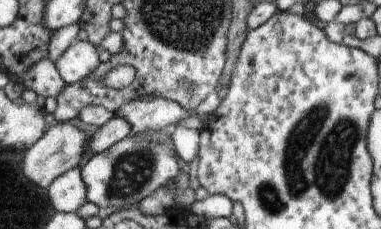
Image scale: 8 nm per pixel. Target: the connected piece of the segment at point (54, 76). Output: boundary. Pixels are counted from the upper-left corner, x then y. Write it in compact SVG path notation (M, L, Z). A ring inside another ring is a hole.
M47 57L28 68L21 83L24 87L31 88L37 95L51 98L59 95L66 85L55 65Z

